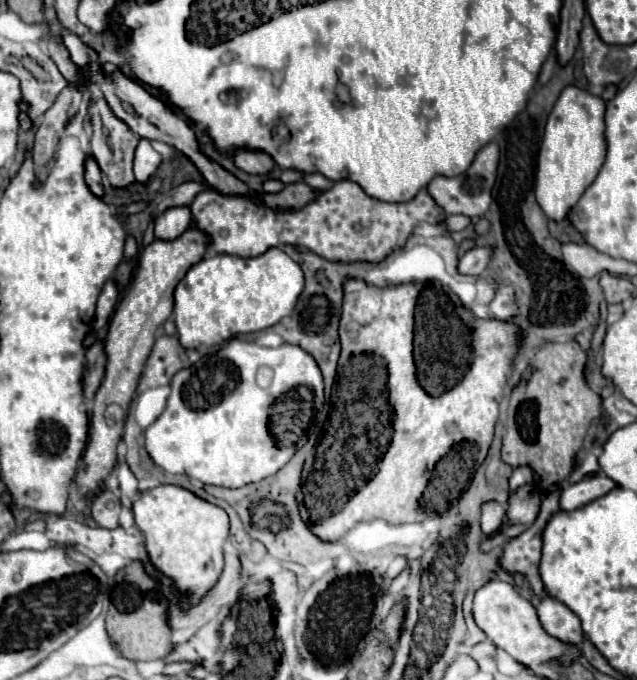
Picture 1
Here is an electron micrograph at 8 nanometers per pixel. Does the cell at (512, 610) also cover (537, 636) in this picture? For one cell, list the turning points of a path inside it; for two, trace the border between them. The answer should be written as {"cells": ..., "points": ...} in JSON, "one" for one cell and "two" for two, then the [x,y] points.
{"cells":"one","points":[[527,638]]}

